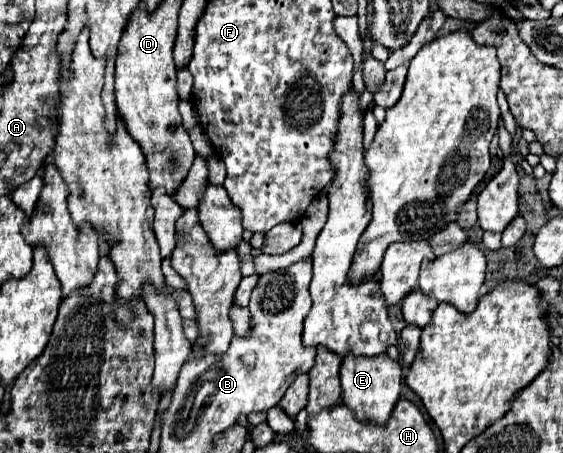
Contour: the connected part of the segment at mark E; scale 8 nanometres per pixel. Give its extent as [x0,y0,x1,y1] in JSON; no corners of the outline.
[340,356,402,424]

